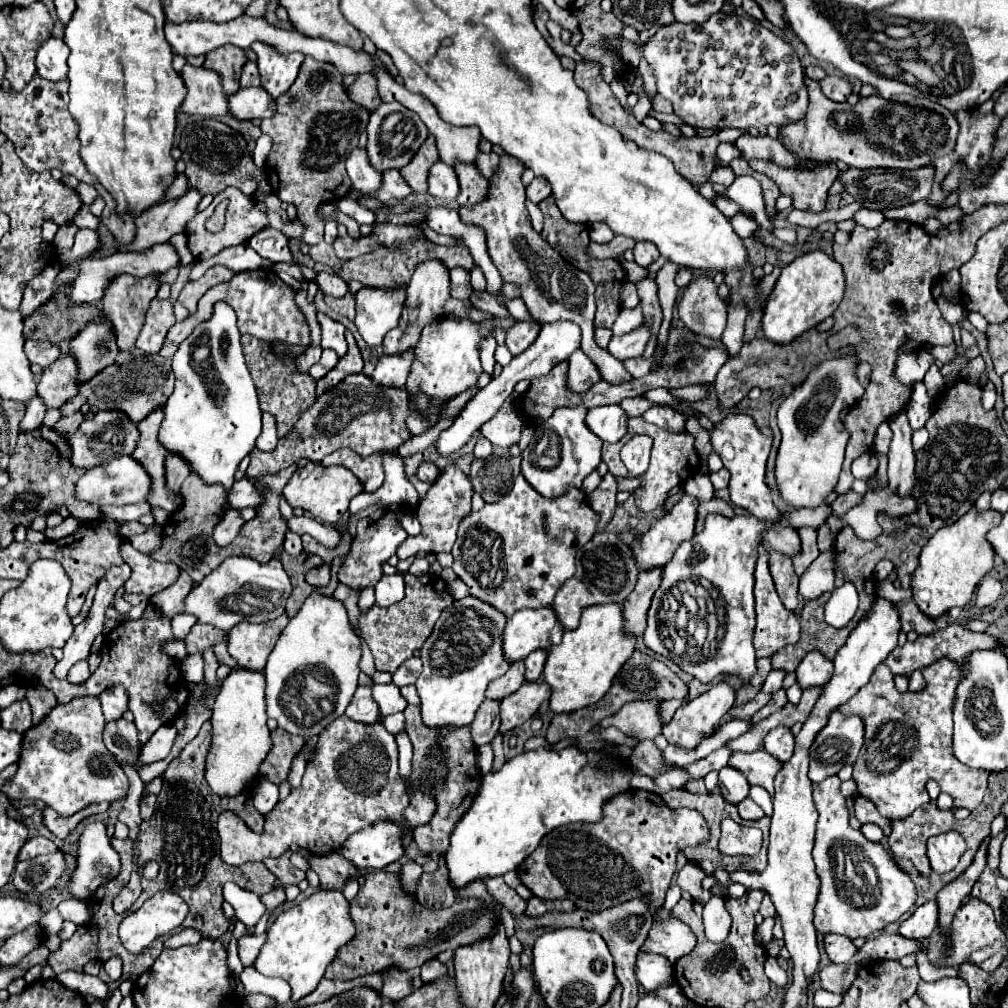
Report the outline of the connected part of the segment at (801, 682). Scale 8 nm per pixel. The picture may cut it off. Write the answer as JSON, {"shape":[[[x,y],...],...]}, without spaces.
{"shape":[[[811,651],[811,655],[805,655],[805,659],[799,663],[795,671],[797,685],[801,689],[823,687],[831,679],[831,671],[833,671],[833,661],[823,659],[823,655],[815,655],[815,651]]]}

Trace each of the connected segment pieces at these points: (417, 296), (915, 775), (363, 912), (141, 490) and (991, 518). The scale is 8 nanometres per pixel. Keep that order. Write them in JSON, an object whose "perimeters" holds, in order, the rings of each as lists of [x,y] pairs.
{"perimeters":[[[[435,261],[421,263],[415,269],[413,279],[407,287],[407,297],[405,297],[405,305],[403,305],[403,311],[401,311],[399,325],[385,335],[383,355],[399,355],[399,353],[405,353],[409,349],[415,349],[417,343],[419,343],[419,337],[421,337],[421,329],[427,323],[435,321],[443,315],[443,303],[447,299],[449,299],[449,271]]],[[[943,659],[943,663],[933,663],[931,667],[927,667],[927,671],[923,671],[923,677],[927,681],[927,687],[921,693],[899,693],[895,689],[891,671],[887,665],[879,665],[875,667],[871,681],[861,687],[855,697],[851,697],[843,707],[839,707],[841,713],[845,715],[857,715],[861,717],[861,721],[865,723],[865,743],[859,751],[857,761],[853,763],[853,779],[859,787],[859,795],[871,799],[877,807],[877,811],[887,817],[889,821],[895,819],[903,819],[907,815],[911,815],[917,807],[929,803],[929,795],[927,795],[927,781],[933,779],[939,783],[943,793],[949,793],[955,799],[955,807],[965,807],[969,811],[973,811],[987,789],[987,777],[983,775],[983,771],[971,771],[971,767],[963,767],[963,763],[959,763],[951,751],[951,737],[953,737],[953,703],[955,703],[955,689],[961,681],[959,671],[955,671],[953,663],[947,663],[947,659]]],[[[373,871],[365,875],[357,897],[351,903],[351,919],[355,923],[355,937],[339,949],[333,963],[325,971],[325,979],[349,981],[369,973],[383,973],[389,969],[411,969],[435,959],[447,949],[457,949],[463,945],[473,945],[495,935],[501,923],[501,907],[491,907],[483,899],[471,897],[461,899],[439,911],[425,909],[415,897],[405,895],[399,889],[397,873]]],[[[119,457],[113,461],[101,463],[97,467],[91,467],[75,483],[75,499],[97,503],[97,505],[129,505],[129,503],[145,501],[147,493],[149,493],[147,473],[143,473],[143,467],[139,467],[139,463],[135,463],[135,459],[131,457]]],[[[991,509],[983,513],[969,511],[951,527],[935,531],[927,545],[921,549],[919,565],[911,577],[911,591],[913,601],[929,619],[939,619],[949,609],[965,607],[971,601],[971,595],[975,593],[979,581],[985,577],[985,573],[993,569],[995,553],[991,551],[991,545],[987,543],[985,535],[989,529],[999,525],[999,519],[1001,513]]]]}

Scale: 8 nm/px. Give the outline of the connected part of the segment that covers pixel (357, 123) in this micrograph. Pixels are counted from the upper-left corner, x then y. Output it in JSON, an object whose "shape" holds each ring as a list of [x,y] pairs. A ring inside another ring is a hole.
{"shape":[[[305,59],[293,87],[275,101],[277,113],[263,119],[259,125],[263,133],[273,137],[273,147],[265,165],[271,191],[281,201],[295,203],[297,215],[305,223],[303,239],[309,245],[321,243],[321,231],[311,231],[313,223],[317,227],[317,207],[323,203],[335,203],[333,199],[341,199],[351,191],[345,161],[347,155],[357,147],[359,135],[365,131],[369,119],[369,111],[355,107],[355,103],[347,99],[341,79],[343,75],[339,75],[335,67]]]}

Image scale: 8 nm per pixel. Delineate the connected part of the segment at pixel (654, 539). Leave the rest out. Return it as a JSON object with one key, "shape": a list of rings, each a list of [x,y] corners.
{"shape":[[[683,495],[683,499],[661,519],[657,519],[649,531],[641,535],[641,543],[633,547],[633,557],[639,569],[663,567],[679,543],[695,535],[695,517],[699,501]]]}

